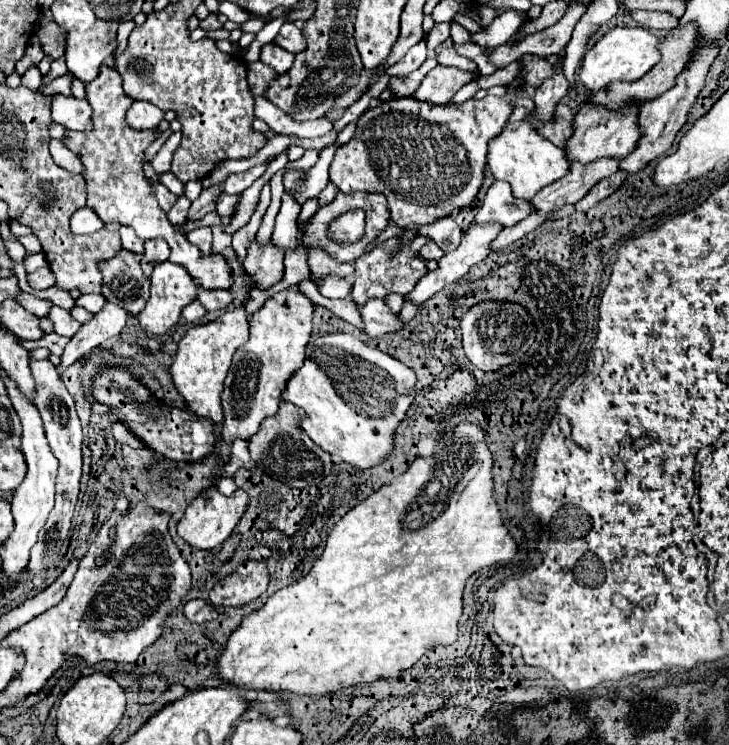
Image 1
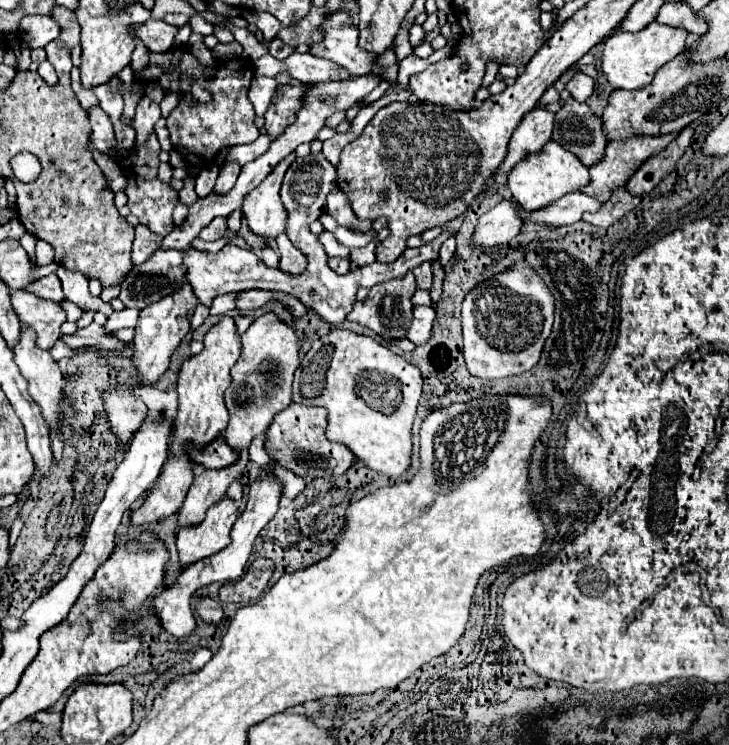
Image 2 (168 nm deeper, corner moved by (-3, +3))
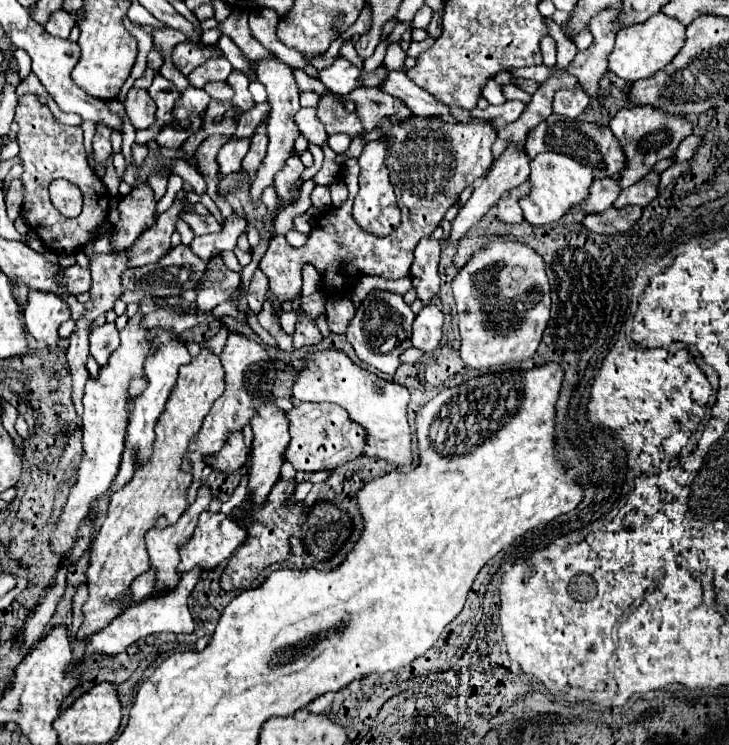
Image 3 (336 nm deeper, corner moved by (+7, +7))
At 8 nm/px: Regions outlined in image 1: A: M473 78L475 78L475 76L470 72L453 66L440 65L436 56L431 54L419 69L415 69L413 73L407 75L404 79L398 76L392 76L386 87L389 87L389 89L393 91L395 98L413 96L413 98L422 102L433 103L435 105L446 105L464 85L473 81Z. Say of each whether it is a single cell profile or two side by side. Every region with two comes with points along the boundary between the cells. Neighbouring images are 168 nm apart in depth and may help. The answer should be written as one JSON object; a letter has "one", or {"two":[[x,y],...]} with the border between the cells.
{"A":{"two":[[439,64],[420,81],[412,95]]}}

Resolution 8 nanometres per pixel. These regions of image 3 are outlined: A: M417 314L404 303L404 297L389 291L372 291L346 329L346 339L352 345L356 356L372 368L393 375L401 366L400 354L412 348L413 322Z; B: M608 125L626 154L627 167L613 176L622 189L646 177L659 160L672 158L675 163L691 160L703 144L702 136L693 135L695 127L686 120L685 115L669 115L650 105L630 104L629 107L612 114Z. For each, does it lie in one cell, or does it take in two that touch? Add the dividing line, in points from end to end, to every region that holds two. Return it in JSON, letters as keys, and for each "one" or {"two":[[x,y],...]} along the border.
{"A":"one","B":{"two":[[692,135],[688,135],[678,145],[672,157]]}}

